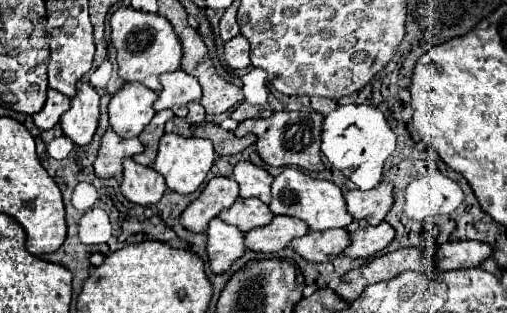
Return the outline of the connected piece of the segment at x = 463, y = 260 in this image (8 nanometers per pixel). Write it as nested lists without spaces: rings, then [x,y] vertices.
[[[449,241],[439,247],[435,263],[439,271],[479,267],[491,255],[491,251],[491,245],[481,241]]]

